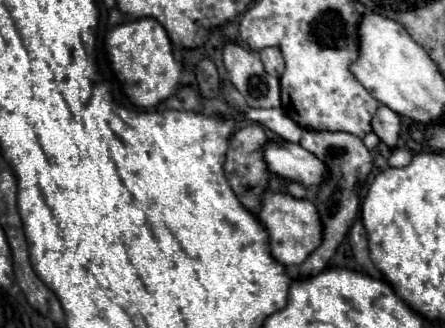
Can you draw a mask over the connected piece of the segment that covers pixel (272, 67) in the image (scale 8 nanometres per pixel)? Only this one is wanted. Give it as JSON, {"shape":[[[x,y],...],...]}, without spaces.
{"shape":[[[276,47],[262,49],[262,51],[260,51],[260,59],[262,59],[264,69],[266,69],[268,75],[272,75],[272,77],[282,77],[282,73],[284,73],[284,57],[282,57],[280,49],[276,49]]]}

